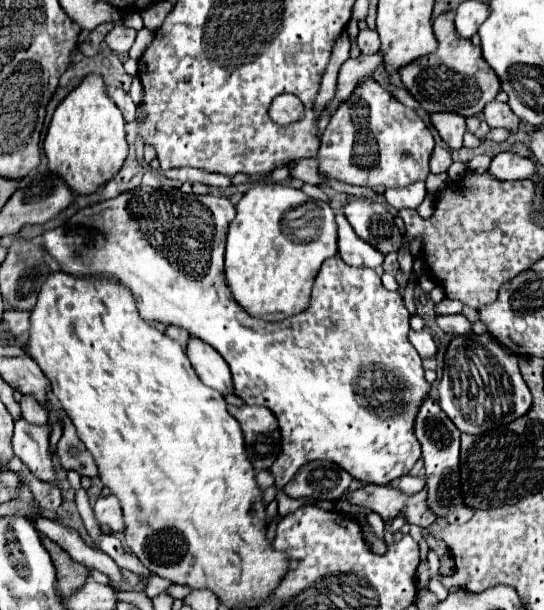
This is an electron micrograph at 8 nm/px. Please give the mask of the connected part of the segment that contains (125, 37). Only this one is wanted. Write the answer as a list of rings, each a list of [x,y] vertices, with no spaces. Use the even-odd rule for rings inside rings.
[[[118,25],[114,27],[108,35],[106,35],[106,45],[112,49],[112,51],[118,51],[118,53],[126,53],[132,43],[136,39],[136,29],[130,29],[126,25]]]

